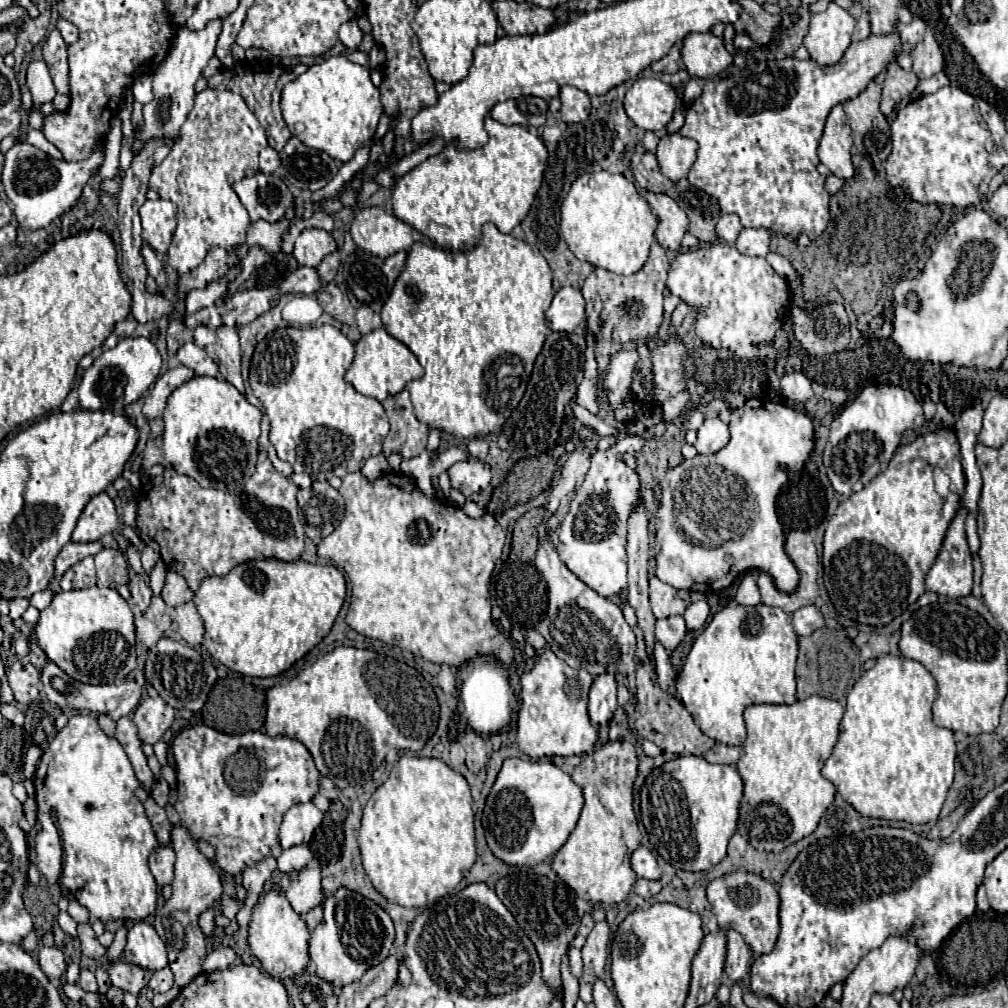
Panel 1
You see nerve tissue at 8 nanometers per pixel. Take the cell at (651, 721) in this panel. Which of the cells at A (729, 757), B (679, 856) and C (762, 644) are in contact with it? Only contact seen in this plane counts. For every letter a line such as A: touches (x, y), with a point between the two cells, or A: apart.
A: touches (709, 749)
B: touches (691, 754)
C: touches (693, 719)

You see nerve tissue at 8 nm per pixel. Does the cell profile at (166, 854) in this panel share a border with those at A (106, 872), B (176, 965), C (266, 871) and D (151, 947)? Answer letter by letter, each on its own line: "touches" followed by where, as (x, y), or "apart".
A: touches (150, 871)
B: touches (174, 863)
C: apart
D: apart

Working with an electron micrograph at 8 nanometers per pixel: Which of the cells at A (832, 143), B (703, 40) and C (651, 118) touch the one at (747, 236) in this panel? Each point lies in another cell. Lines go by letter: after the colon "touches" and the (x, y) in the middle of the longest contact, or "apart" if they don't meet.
A: apart
B: apart
C: apart

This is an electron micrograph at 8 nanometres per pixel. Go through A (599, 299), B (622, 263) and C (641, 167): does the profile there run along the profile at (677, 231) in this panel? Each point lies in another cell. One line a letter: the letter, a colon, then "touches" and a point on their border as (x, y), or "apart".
A: touches (661, 245)
B: touches (652, 214)
C: touches (655, 192)

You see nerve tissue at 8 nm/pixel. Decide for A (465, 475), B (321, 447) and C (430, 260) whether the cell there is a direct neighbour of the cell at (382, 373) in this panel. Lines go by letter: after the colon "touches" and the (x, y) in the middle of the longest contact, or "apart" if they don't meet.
A: apart
B: touches (353, 385)
C: touches (410, 350)

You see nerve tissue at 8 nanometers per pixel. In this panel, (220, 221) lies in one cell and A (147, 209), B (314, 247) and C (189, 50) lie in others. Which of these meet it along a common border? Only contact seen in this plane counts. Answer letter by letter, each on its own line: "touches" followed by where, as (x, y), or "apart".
A: touches (176, 221)
B: apart
C: touches (185, 120)

